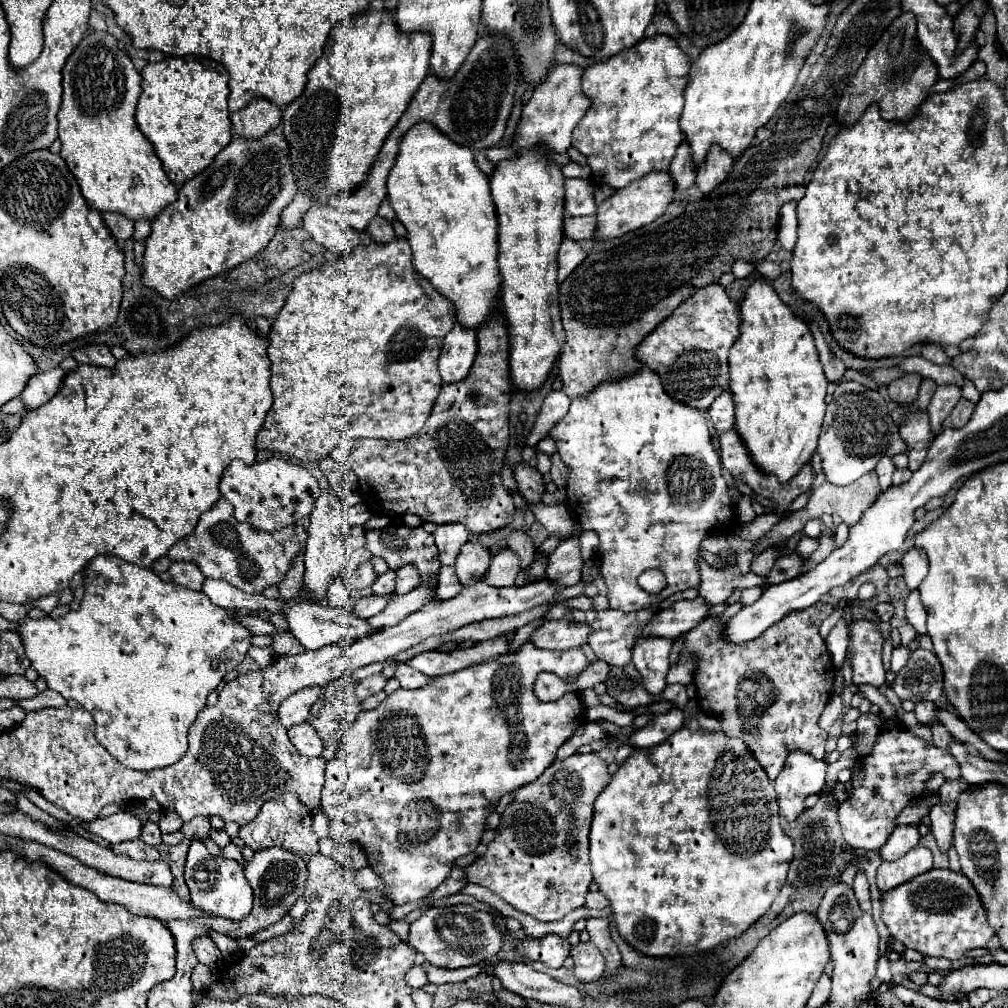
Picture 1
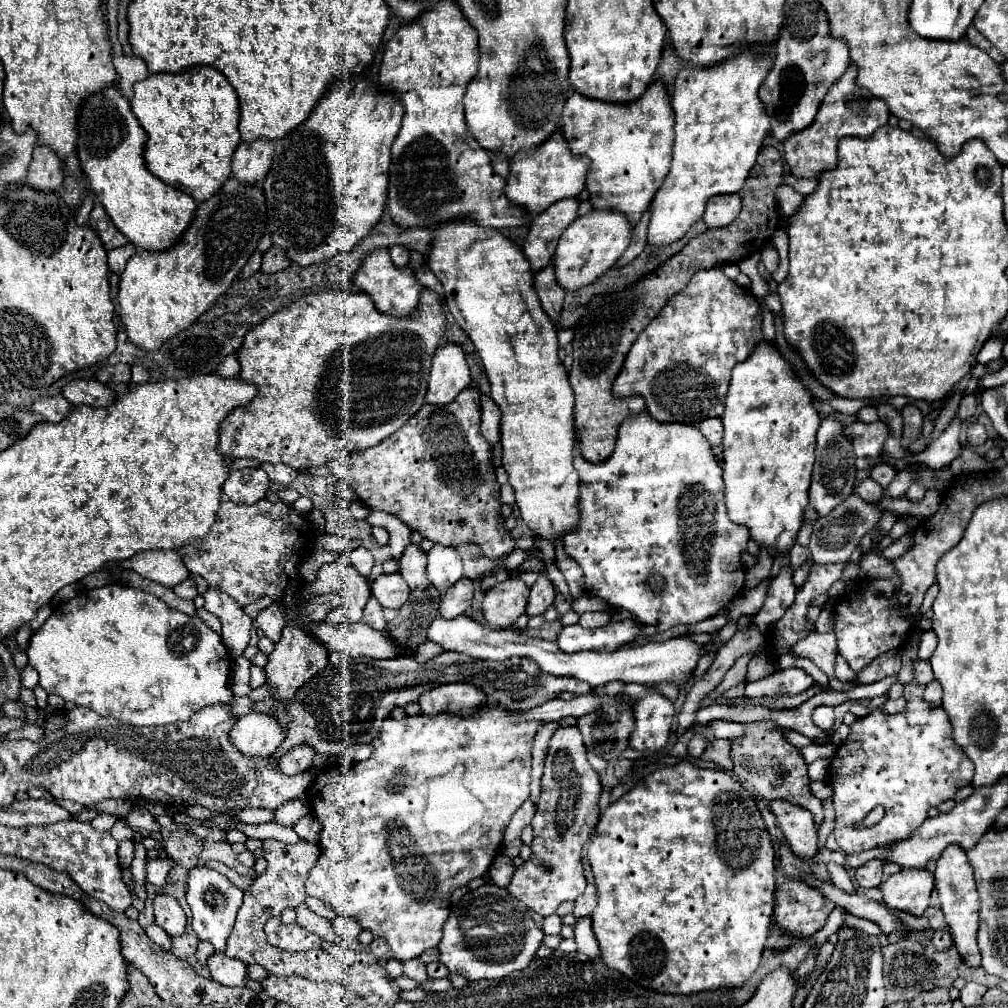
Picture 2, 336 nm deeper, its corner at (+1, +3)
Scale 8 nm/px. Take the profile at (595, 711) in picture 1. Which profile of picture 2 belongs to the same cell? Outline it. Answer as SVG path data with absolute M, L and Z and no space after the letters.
M625 684L625 694L635 696L635 730L629 736L629 746L639 752L659 752L667 746L673 730L673 702L649 686Z

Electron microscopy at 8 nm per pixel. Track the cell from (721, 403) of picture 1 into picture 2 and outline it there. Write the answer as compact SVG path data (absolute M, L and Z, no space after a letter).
M709 418L709 420L703 420L699 424L699 430L703 432L703 436L707 438L707 442L711 446L721 446L721 440L723 440L723 424L719 418Z

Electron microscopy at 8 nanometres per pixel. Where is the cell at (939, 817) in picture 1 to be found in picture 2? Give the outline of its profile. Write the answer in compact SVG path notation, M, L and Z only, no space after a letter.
M947 848L947 850L945 850L945 856L941 856L941 860L937 862L935 884L937 884L937 892L939 892L941 910L943 910L943 914L945 914L947 926L951 928L953 944L955 944L961 960L963 960L967 966L971 966L971 968L981 966L981 952L979 952L979 946L977 946L979 894L977 894L973 870L971 870L971 866L969 866L969 862L967 862L967 854L961 852L961 848Z

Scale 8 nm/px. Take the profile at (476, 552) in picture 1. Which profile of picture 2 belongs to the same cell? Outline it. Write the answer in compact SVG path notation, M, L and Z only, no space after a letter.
M459 580L441 598L439 616L445 620L453 620L453 618L461 616L471 606L471 600L473 600L473 582L471 580Z

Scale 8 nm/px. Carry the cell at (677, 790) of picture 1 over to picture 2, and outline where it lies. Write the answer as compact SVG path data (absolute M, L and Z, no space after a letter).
M679 762L675 766L665 766L653 772L647 778L647 782L637 784L633 790L623 794L603 812L599 824L595 826L595 836L589 844L587 858L595 874L597 900L599 900L597 908L591 914L593 932L599 942L601 958L607 968L621 972L625 978L633 980L643 988L651 988L661 994L685 994L685 996L711 990L741 988L757 970L773 918L775 852L769 840L769 832L761 820L761 814L757 812L757 804L753 804L753 796L749 794L747 788L743 788L743 784L735 782L731 774L713 768L699 768L691 762Z

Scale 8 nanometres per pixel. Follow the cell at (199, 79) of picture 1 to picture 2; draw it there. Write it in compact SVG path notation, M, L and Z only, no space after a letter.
M197 66L183 74L149 74L145 80L133 84L131 110L147 134L143 146L143 160L151 174L163 182L187 192L195 202L205 202L215 196L231 178L231 156L239 146L239 100L227 78L209 68Z

